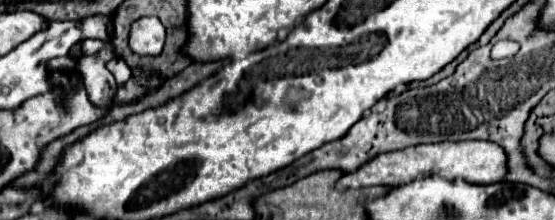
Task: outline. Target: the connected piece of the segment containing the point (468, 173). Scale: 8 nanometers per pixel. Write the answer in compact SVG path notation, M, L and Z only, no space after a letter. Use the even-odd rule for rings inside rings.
M444 141L434 145L414 145L400 151L382 153L380 157L372 159L370 163L362 165L354 173L346 173L338 183L342 187L370 187L370 185L402 185L410 183L422 175L442 175L448 179L466 179L468 183L496 183L502 181L508 173L506 151L492 141Z

